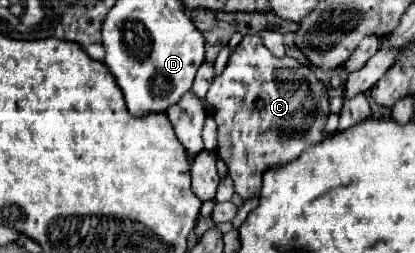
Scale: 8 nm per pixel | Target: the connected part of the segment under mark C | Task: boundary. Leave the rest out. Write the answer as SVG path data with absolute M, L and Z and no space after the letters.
M259 34L245 36L241 42L245 42L245 48L237 46L237 50L231 54L223 74L211 82L205 102L213 108L213 118L219 126L217 152L229 168L229 176L235 182L235 194L239 194L243 200L251 200L259 198L261 194L263 172L273 166L289 164L303 150L323 140L323 128L329 116L329 96L325 84L313 80L311 68L299 64L289 56L271 56L271 52L263 46Z

